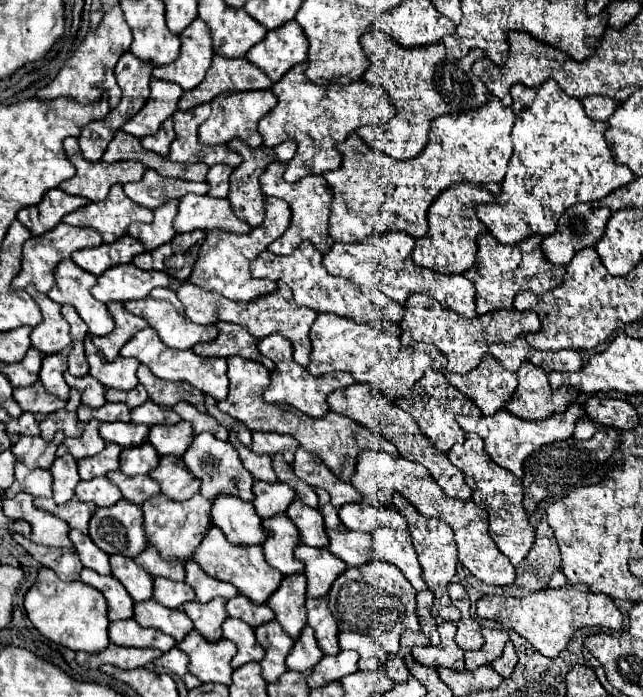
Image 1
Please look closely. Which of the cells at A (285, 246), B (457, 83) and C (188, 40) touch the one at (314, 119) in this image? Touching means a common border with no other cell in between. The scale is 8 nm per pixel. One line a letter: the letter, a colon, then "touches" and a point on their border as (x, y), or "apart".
A: touches (298, 179)
B: touches (389, 99)
C: apart

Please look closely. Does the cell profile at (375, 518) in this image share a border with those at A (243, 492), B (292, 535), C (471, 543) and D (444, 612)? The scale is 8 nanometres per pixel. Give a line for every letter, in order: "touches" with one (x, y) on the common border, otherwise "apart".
A: apart
B: apart
C: touches (375, 504)
D: touches (401, 515)

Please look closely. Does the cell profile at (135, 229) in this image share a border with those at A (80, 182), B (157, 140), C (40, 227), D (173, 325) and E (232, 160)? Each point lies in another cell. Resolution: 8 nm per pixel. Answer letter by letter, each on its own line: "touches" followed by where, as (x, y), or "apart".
A: apart
B: apart
C: apart
D: apart
E: apart

